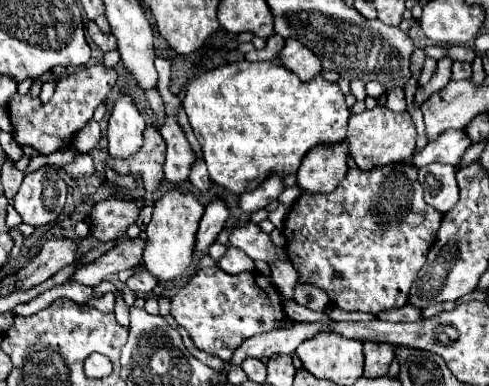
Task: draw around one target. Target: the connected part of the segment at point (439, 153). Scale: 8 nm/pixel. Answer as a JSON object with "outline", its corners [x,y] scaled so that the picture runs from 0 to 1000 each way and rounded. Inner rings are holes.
{"outline":[[[910,339],[906,355],[877,370],[857,396],[849,396],[840,407],[836,427],[865,433],[865,427],[877,427],[885,417],[898,417],[898,422],[918,422],[926,433],[939,433],[951,391],[963,376],[967,376],[967,365],[955,355],[951,339]]]}

